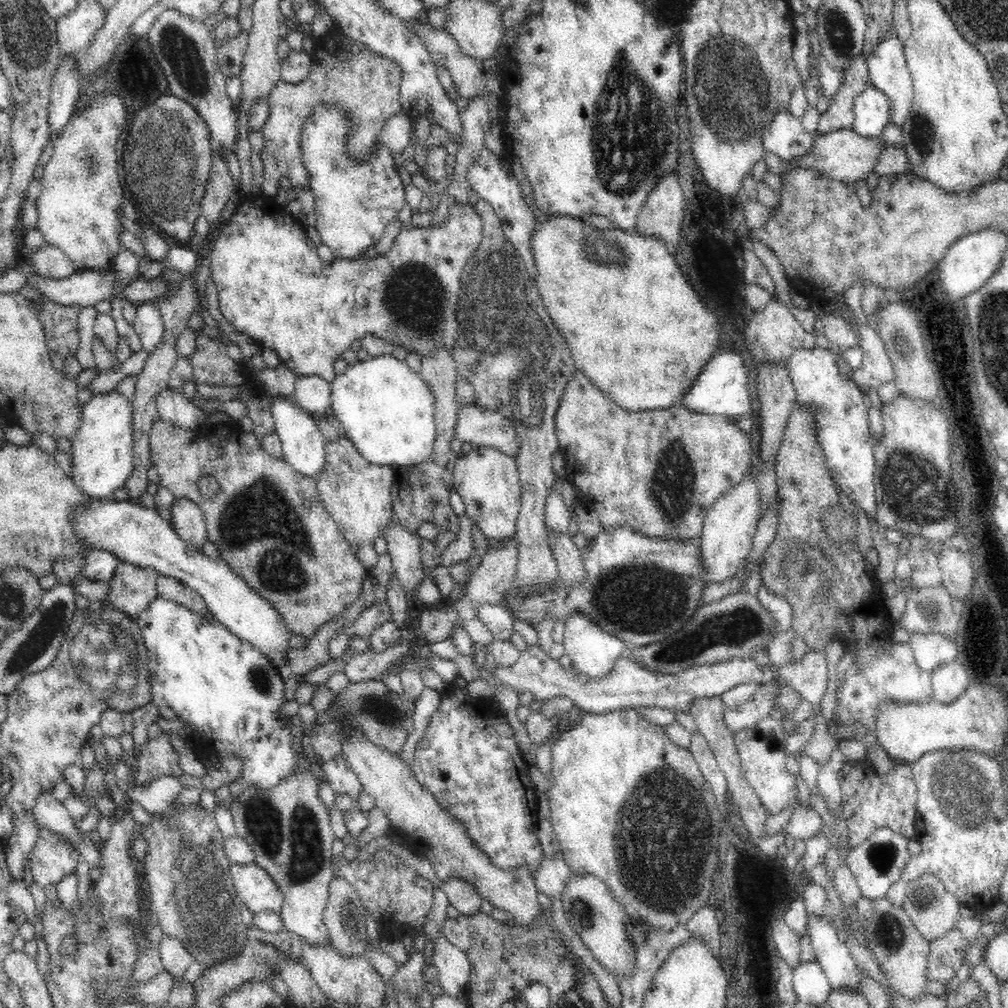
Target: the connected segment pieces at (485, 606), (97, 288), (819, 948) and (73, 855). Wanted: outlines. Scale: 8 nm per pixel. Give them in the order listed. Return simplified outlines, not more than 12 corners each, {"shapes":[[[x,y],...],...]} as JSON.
{"shapes":[[[476,602],[476,617],[496,641],[508,641],[514,620],[506,607]],[[30,270],[24,283],[65,308],[112,298],[116,275],[84,270],[56,280]],[[810,915],[816,962],[833,989],[860,990],[856,962],[824,915]],[[39,829],[30,872],[40,888],[77,876],[76,843]]]}

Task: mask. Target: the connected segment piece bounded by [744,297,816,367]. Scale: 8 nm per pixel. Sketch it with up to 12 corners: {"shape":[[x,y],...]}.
{"shape":[[784,301],[753,310],[744,332],[758,360],[788,361],[816,346]]}

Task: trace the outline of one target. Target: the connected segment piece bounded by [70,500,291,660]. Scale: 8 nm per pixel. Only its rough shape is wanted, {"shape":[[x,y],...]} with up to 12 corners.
{"shape":[[130,500],[74,504],[82,553],[153,568],[271,660],[291,634],[224,560]]}

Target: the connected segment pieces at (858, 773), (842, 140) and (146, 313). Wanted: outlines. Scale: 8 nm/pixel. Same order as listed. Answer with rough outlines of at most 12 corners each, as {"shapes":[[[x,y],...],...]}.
{"shapes":[[[911,763],[838,772],[850,848],[874,829],[916,835]],[[853,128],[815,135],[809,165],[850,185],[866,180],[888,144]],[[159,303],[136,308],[134,330],[153,353],[165,333]]]}

